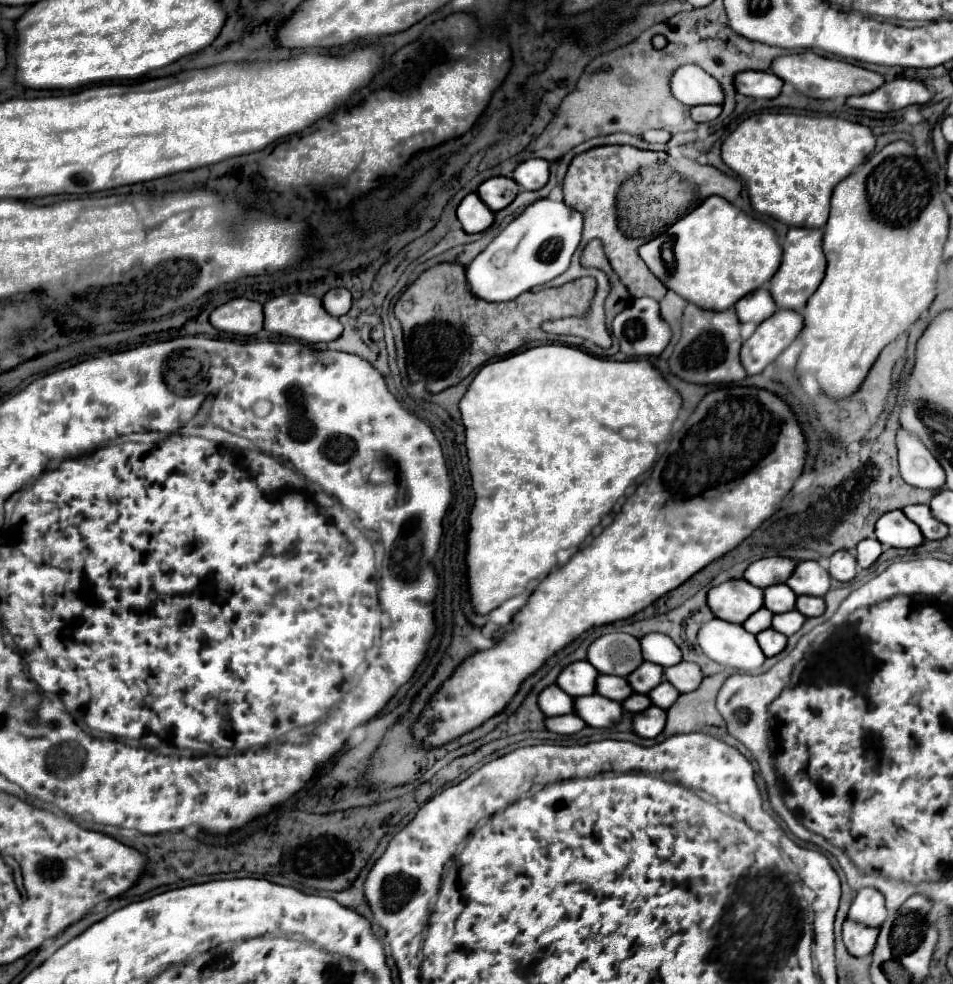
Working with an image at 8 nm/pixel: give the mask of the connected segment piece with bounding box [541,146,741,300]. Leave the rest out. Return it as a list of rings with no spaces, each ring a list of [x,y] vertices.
[[[597,146],[597,158],[595,158],[595,148],[575,156],[567,170],[567,176],[565,176],[563,202],[569,208],[575,208],[577,212],[583,214],[583,220],[585,220],[583,240],[581,240],[579,252],[575,252],[567,272],[563,272],[563,276],[557,276],[555,280],[547,282],[541,288],[563,286],[571,280],[581,278],[583,266],[579,264],[579,254],[589,240],[599,238],[603,242],[605,254],[607,254],[613,270],[617,272],[617,276],[621,278],[621,284],[631,292],[633,298],[649,296],[655,300],[663,300],[663,296],[667,294],[667,286],[647,268],[647,264],[643,264],[637,250],[643,244],[651,242],[655,234],[663,232],[667,226],[671,226],[679,218],[687,216],[707,196],[721,196],[721,198],[733,202],[741,192],[741,182],[723,174],[717,168],[715,168],[715,186],[711,186],[711,182],[713,180],[707,180],[707,182],[703,182],[707,186],[697,186],[699,182],[693,180],[693,176],[691,176],[689,186],[675,186],[675,182],[649,182],[649,180],[643,182],[645,186],[637,186],[637,184],[641,184],[641,178],[637,178],[635,174],[631,176],[627,170],[623,170],[621,176],[615,176],[613,160],[609,160],[609,162],[599,160],[599,146]]]

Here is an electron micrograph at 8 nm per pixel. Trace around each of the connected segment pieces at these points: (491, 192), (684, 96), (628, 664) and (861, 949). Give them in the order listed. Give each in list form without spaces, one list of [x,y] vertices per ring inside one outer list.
[[[495,176],[495,178],[485,180],[485,182],[479,186],[477,194],[481,196],[481,200],[483,200],[493,212],[499,212],[499,210],[503,210],[503,208],[511,202],[511,198],[507,198],[505,192],[511,190],[513,194],[517,194],[517,188],[519,188],[519,186],[517,186],[515,180],[505,178],[505,176]]]
[[[693,64],[677,68],[671,78],[671,92],[679,102],[687,106],[723,104],[723,88],[719,88],[719,82]]]
[[[605,634],[589,646],[587,660],[599,670],[599,674],[613,674],[625,678],[643,664],[641,644],[631,634]]]
[[[845,920],[843,924],[843,942],[853,956],[869,956],[877,944],[877,930],[863,924]]]

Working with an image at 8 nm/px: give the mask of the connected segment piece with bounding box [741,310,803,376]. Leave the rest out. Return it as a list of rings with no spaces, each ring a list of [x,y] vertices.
[[[777,310],[757,326],[751,338],[741,346],[741,364],[747,376],[759,374],[769,366],[801,332],[803,316],[793,310]]]

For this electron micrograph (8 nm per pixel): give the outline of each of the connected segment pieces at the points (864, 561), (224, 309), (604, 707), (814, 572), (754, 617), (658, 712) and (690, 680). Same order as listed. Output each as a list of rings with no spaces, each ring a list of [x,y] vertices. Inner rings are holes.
[[[867,538],[857,544],[855,554],[857,554],[857,564],[861,568],[869,568],[883,552],[883,544],[877,538]]]
[[[233,298],[211,312],[211,324],[221,332],[253,336],[263,328],[263,306],[247,298]]]
[[[591,694],[575,700],[575,714],[593,728],[609,728],[621,722],[623,706],[619,702],[607,700],[605,696]]]
[[[807,560],[797,564],[795,572],[787,580],[787,586],[797,596],[825,596],[831,586],[831,576],[819,562]]]
[[[759,608],[755,614],[751,614],[751,616],[743,622],[743,628],[745,628],[747,632],[753,630],[751,634],[759,634],[759,632],[771,628],[771,618],[773,618],[773,614],[767,612],[767,608]]]
[[[657,706],[647,708],[645,712],[633,716],[635,734],[639,734],[641,738],[655,738],[665,728],[665,718],[667,718],[667,714],[661,708],[657,708]]]
[[[679,662],[671,668],[665,668],[665,678],[679,690],[679,692],[691,692],[695,688],[699,688],[699,684],[703,682],[703,672],[697,664],[691,662]]]

